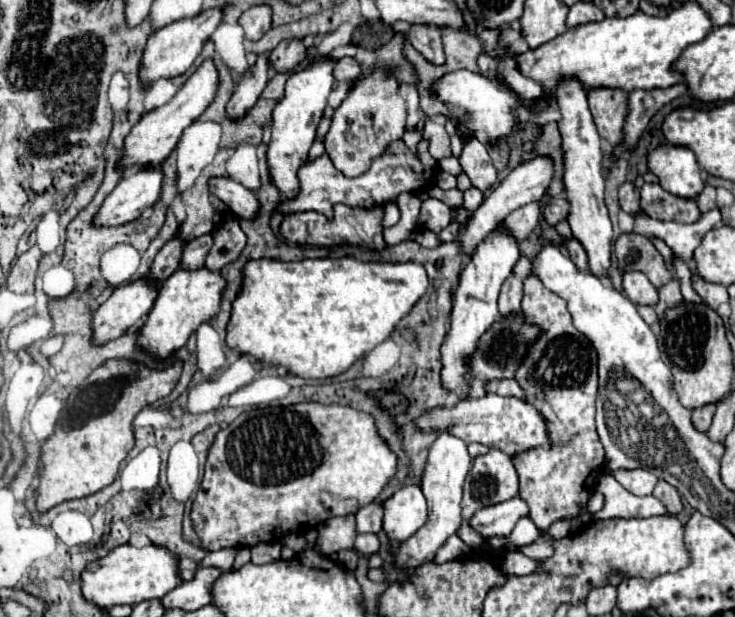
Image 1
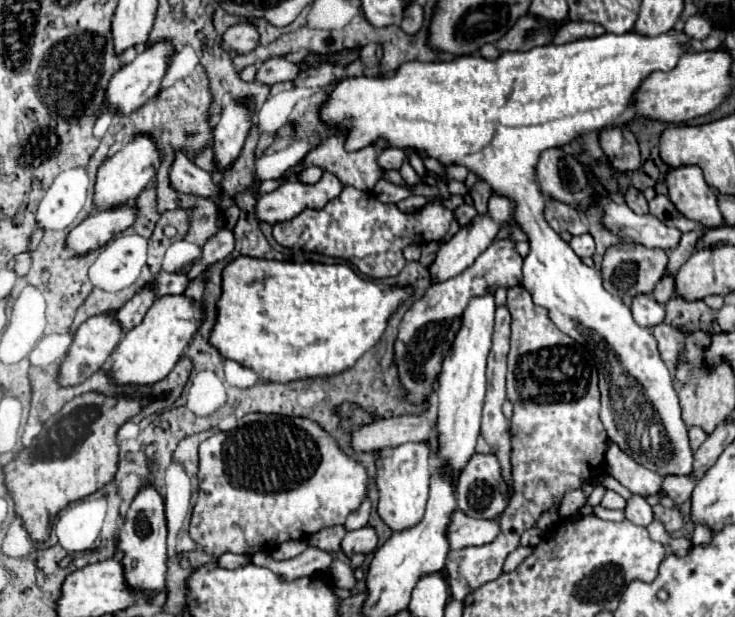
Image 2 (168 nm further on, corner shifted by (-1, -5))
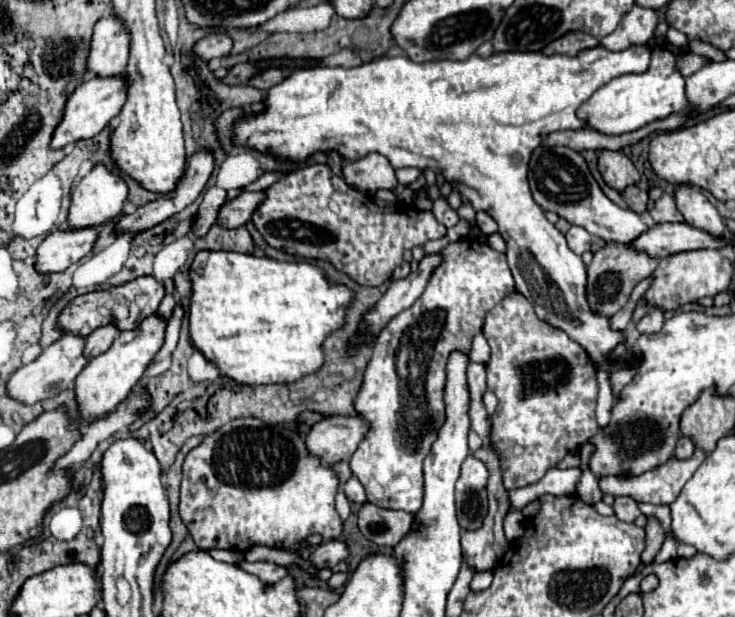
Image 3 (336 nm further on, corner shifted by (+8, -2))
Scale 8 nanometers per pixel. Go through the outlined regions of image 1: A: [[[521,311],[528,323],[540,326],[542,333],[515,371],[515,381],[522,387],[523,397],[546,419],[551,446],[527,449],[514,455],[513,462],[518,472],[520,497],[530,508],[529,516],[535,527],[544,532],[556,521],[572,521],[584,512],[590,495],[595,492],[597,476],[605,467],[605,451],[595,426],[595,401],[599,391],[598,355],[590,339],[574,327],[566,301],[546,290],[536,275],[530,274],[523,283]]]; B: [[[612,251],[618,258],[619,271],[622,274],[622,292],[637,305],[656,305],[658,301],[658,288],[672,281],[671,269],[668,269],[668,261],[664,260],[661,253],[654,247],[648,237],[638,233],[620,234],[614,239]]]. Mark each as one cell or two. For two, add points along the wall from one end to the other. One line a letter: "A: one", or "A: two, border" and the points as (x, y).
A: one
B: two, border (622, 274), (626, 270), (639, 270), (657, 288)

